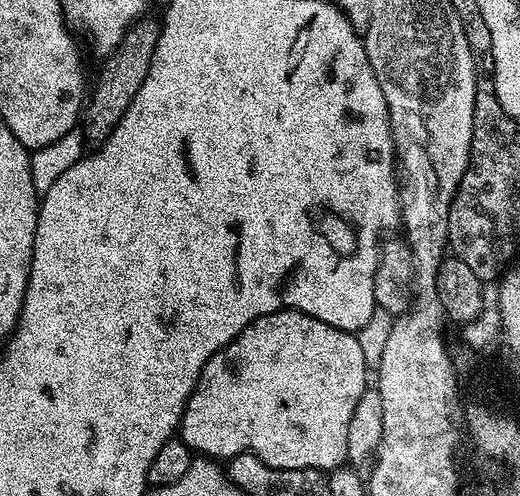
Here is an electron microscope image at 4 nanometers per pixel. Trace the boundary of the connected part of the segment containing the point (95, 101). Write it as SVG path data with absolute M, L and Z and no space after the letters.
M144 16L133 22L118 40L111 54L103 59L104 67L100 70L100 79L93 90L91 87L90 97L82 110L84 140L89 147L100 147L112 135L126 108L130 108L130 100L134 100L138 88L142 88L142 80L146 80L150 72L150 60L154 60L154 48L158 44L161 23L148 17Z

